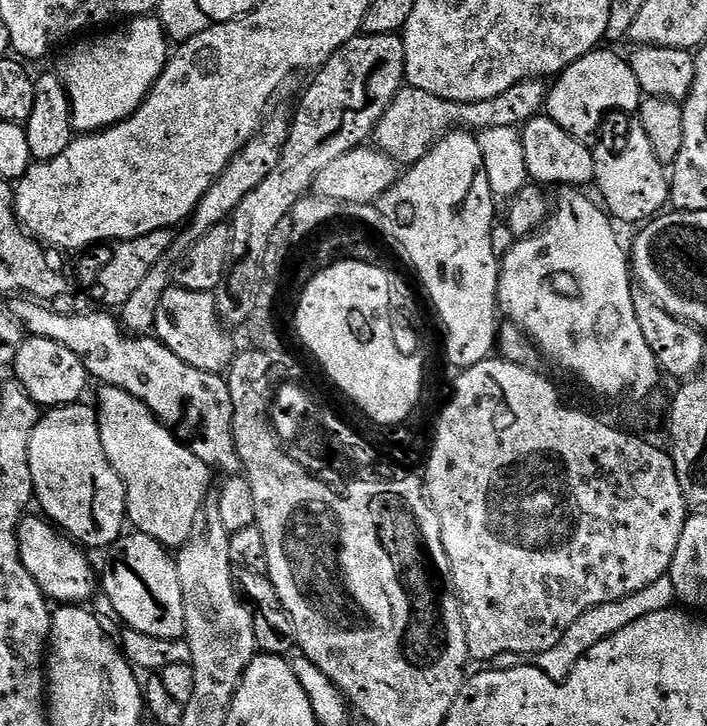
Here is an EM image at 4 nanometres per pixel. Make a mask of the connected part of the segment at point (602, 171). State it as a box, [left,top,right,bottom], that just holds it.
[594,122,670,225]

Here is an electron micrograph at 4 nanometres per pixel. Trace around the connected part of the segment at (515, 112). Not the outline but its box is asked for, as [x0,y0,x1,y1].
[374,79,548,166]

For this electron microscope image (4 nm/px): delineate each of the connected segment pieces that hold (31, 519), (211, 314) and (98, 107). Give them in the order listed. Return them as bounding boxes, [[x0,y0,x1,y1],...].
[[16,514,98,606],[155,286,236,374],[58,15,170,133]]

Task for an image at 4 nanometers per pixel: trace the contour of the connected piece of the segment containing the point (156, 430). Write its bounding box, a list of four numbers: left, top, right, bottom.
[96,387,209,550]

